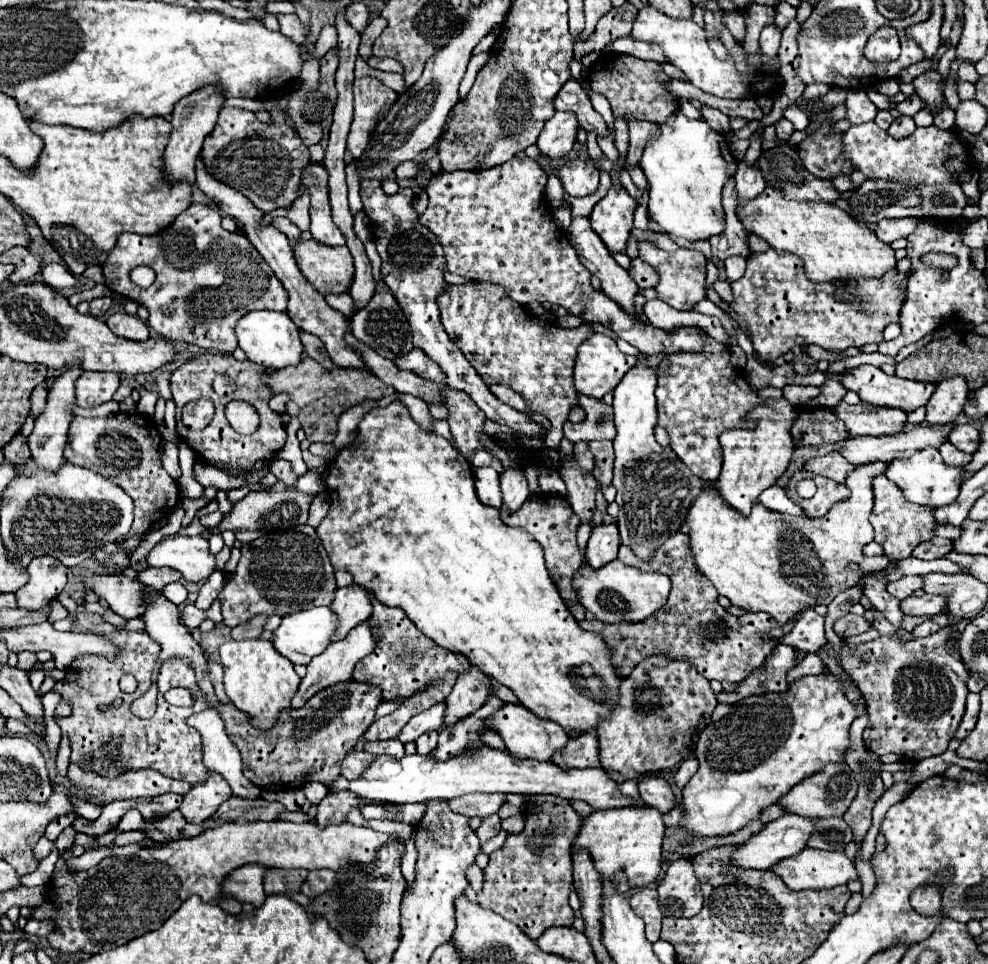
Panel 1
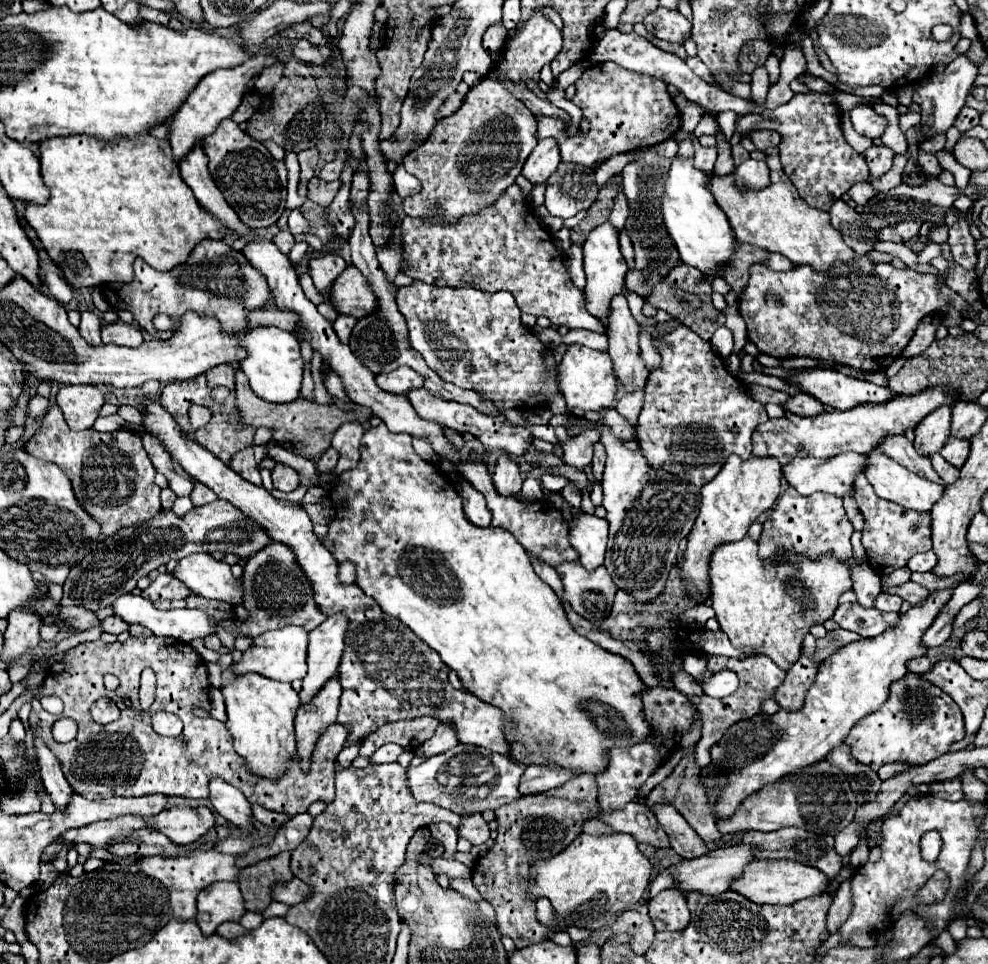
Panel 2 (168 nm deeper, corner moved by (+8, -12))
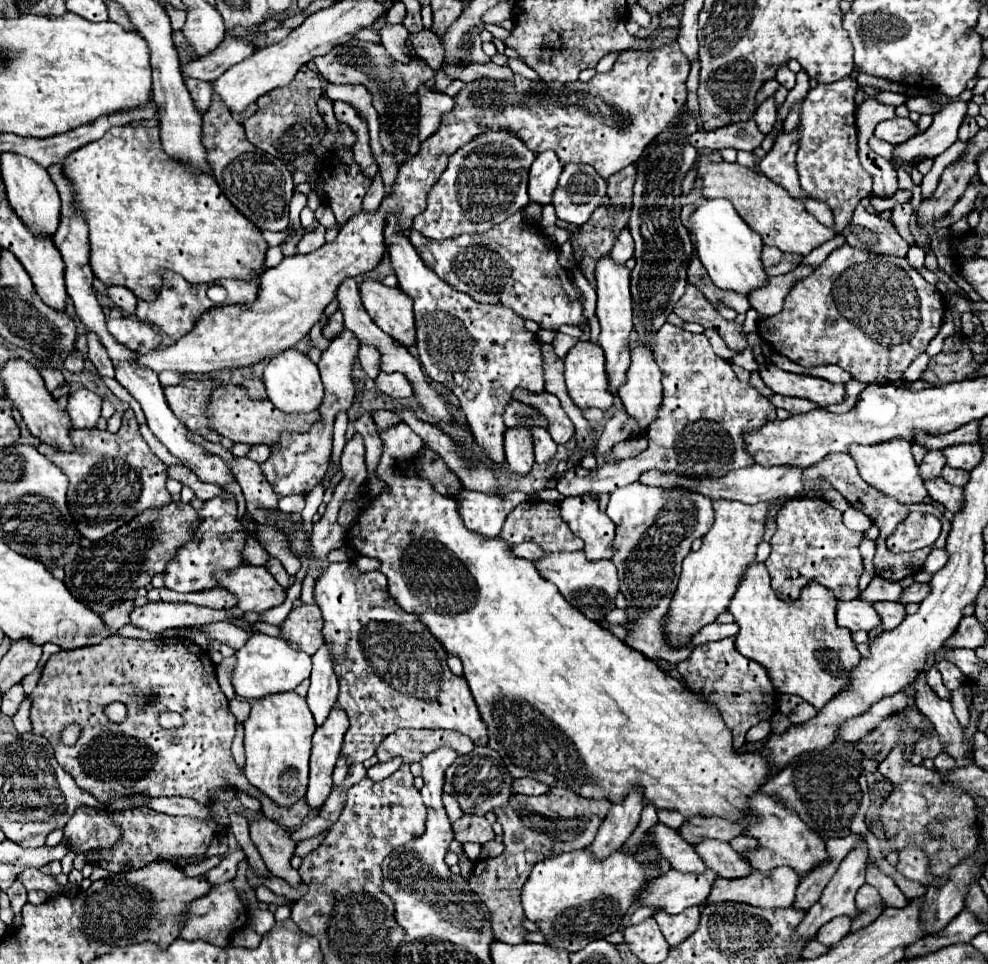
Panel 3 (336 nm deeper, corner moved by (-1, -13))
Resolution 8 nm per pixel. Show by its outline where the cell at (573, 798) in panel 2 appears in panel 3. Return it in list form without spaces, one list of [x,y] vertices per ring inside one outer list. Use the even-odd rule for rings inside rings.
[[[554,787],[540,797],[516,793],[506,807],[498,807],[498,811],[494,811],[498,823],[504,829],[504,853],[498,857],[476,861],[474,873],[468,883],[472,891],[478,893],[482,903],[486,903],[486,907],[490,909],[494,937],[498,941],[512,945],[526,941],[528,931],[524,927],[526,915],[520,905],[520,893],[534,863],[550,855],[586,849],[594,841],[608,809],[608,799],[586,799],[570,789]]]

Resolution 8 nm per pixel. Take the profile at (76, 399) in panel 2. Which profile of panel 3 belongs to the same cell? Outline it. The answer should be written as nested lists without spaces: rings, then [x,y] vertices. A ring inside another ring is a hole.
[[[86,387],[76,389],[68,397],[68,415],[74,427],[78,429],[94,429],[100,419],[102,397]]]

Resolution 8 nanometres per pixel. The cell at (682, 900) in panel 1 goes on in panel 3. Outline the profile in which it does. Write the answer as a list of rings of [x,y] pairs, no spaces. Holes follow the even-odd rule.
[[[696,905],[688,907],[678,915],[668,915],[666,911],[658,911],[654,919],[660,925],[660,931],[664,933],[668,945],[678,945],[682,939],[686,939],[696,931],[700,921],[700,907]]]

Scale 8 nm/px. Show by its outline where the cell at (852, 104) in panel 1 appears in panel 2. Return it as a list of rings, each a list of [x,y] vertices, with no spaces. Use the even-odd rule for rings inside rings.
[[[857,106],[851,110],[851,122],[853,122],[853,128],[875,140],[875,138],[881,138],[885,128],[887,128],[887,120],[883,116],[879,116],[871,106]]]

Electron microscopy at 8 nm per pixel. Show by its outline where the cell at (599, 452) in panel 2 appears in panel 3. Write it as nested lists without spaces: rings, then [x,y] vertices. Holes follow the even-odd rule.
[[[644,435],[644,437],[630,437],[630,439],[620,441],[618,445],[614,445],[612,457],[614,457],[616,461],[624,461],[624,459],[630,459],[630,457],[634,457],[634,455],[640,455],[646,447],[648,447],[646,435]]]

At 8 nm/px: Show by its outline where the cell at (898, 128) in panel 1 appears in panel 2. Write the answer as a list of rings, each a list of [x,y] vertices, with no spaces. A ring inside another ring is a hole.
[[[871,146],[869,150],[863,152],[863,156],[867,160],[871,178],[879,178],[879,176],[883,176],[883,174],[887,174],[891,170],[895,152],[889,150],[887,146]]]

